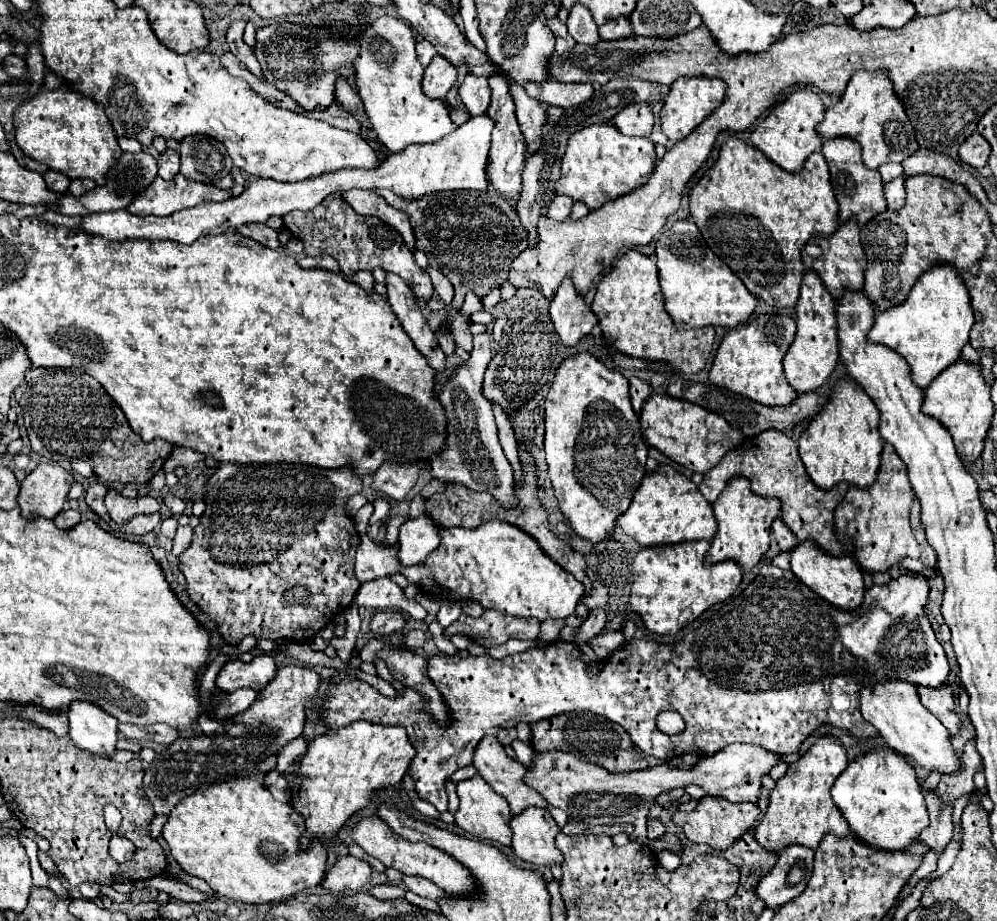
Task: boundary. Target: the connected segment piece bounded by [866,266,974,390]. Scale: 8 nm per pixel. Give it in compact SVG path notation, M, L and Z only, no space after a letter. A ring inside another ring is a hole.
M934 266L918 278L906 302L876 316L866 338L868 342L896 350L908 362L914 384L926 390L942 370L960 358L972 324L974 312L960 274L950 266Z

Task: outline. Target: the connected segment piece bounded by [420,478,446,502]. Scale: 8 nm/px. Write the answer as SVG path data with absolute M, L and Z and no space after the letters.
M432 478L424 488L422 488L422 491L420 492L420 495L422 495L422 498L424 498L424 502L428 500L428 498L432 498L434 494L438 494L438 492L444 492L446 490L446 486L442 484L442 486L438 486L438 479Z

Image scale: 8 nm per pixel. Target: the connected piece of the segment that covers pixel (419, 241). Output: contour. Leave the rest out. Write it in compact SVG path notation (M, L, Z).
M492 186L482 192L474 192L474 190L454 192L452 190L452 192L442 192L442 194L426 194L426 198L414 198L414 202L410 202L408 198L398 198L390 190L374 190L374 192L378 196L382 196L390 206L404 210L410 216L410 224L412 224L412 230L416 236L416 248L428 256L428 264L432 268L440 270L452 282L456 294L454 294L454 300L452 300L444 326L454 316L454 312L460 310L460 306L464 302L464 294L468 290L472 290L480 298L486 296L488 290L492 290L494 286L500 286L502 282L508 280L508 270L510 270L512 260L528 248L528 230L522 226L516 208Z

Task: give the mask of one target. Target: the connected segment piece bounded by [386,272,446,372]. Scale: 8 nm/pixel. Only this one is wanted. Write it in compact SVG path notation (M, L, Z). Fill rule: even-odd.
M386 274L386 288L388 288L388 302L392 306L392 312L398 316L402 328L412 338L414 346L426 356L430 366L436 372L446 370L446 354L438 346L438 340L434 332L430 330L416 296L408 282L404 282L398 274Z

